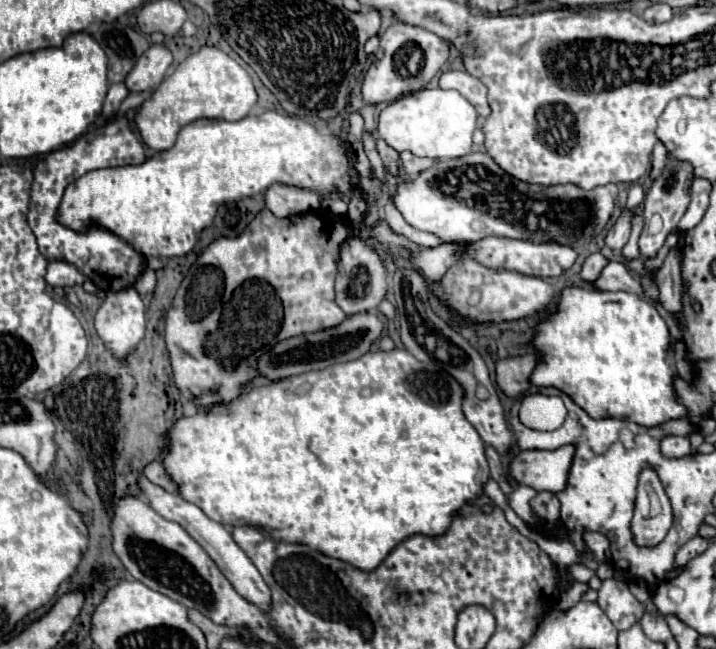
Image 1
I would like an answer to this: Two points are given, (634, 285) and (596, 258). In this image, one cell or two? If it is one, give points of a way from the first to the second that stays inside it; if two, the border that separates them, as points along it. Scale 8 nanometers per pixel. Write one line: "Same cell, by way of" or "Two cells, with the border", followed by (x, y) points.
Two cells, with the border (577, 276), (582, 277), (584, 280), (587, 280), (588, 282), (593, 282), (594, 280), (596, 280), (596, 278), (598, 278), (600, 272), (612, 260)

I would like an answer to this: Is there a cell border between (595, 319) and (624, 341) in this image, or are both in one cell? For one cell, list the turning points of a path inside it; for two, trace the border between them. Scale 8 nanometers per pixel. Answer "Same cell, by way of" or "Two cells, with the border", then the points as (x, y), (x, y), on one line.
Same cell, by way of (603, 338)

